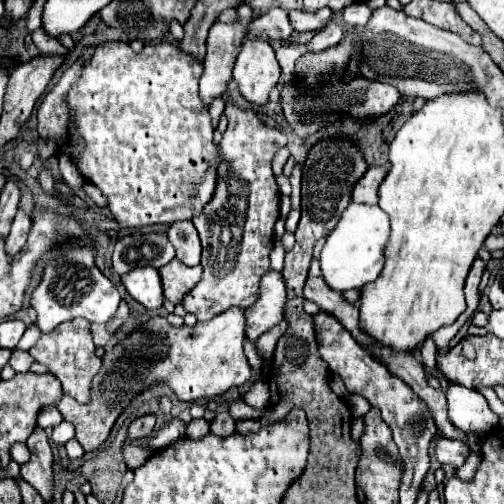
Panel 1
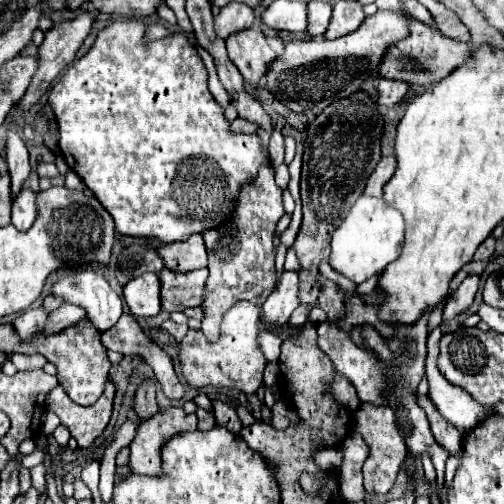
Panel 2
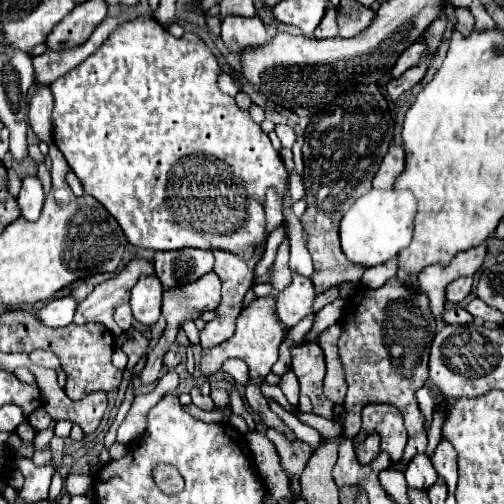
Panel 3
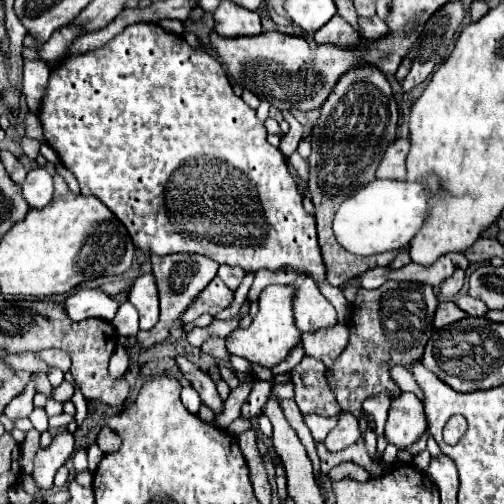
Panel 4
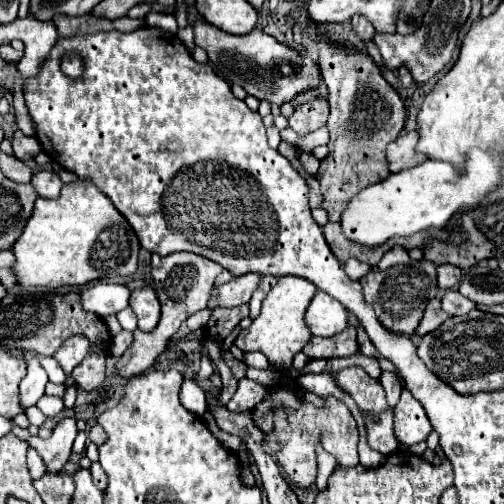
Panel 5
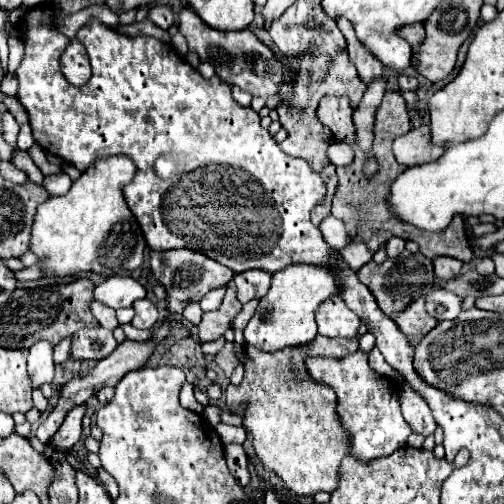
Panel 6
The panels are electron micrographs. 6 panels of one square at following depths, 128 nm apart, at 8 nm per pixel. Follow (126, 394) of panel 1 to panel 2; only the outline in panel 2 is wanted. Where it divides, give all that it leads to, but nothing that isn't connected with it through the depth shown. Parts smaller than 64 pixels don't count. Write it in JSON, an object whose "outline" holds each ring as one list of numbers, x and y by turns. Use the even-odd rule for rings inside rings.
{"outline":[[250,302,234,304,220,324,220,338,210,342,202,330,188,330,188,334,176,342,182,370,186,384,192,388,204,386,222,386,222,388,238,388,244,394,254,394,262,384,262,372,266,366,266,358,262,356,256,334,262,330,258,306],[108,378,102,396,96,400,96,404,86,408,70,400,62,386,58,385,48,393,46,405,60,416,62,424,70,430,72,438,78,442,78,448,88,448,94,444,98,436,102,436,104,428,108,426,114,394,116,394,116,386]]}

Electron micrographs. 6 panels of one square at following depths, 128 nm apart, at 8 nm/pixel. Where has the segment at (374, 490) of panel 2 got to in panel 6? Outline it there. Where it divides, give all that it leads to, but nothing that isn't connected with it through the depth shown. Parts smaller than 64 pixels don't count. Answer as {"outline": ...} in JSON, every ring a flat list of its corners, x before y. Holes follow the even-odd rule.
{"outline":[[408,384,400,386,400,408,402,408,402,416,410,424,412,432,422,434,422,436,434,434,436,422,428,410,428,404,412,388,408,388]]}

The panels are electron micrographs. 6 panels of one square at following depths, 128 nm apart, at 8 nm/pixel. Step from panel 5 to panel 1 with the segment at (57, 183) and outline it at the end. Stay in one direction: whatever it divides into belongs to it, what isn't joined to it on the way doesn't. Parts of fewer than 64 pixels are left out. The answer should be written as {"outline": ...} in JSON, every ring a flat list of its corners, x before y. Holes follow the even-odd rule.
{"outline":[[18,210,16,218,14,218,14,222,12,222,12,230,10,230,8,238,6,238,6,252,8,252,8,256,20,254,20,250,22,250,24,244,26,244,30,226,32,226,32,222,30,222,28,214,22,212,22,210]]}

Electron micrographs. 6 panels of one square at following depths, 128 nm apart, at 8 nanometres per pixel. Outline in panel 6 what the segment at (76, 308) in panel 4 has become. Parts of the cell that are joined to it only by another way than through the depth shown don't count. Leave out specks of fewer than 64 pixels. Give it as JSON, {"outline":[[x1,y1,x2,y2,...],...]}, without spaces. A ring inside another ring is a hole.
{"outline":[[110,276,94,288,94,300,114,310,128,308,134,304,134,300,144,296,146,288,130,276]]}

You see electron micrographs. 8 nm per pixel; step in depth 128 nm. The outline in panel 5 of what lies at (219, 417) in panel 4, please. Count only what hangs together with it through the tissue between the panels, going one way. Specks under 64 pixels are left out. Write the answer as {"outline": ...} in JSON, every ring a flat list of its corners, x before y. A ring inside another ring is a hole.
{"outline":[[242,378,238,382,238,390,234,392,234,396,230,398,230,402,226,404,226,408,230,412,244,412,244,410,252,410,260,400,264,400,264,392,268,392,266,386,254,382,254,380,248,380,248,378]]}

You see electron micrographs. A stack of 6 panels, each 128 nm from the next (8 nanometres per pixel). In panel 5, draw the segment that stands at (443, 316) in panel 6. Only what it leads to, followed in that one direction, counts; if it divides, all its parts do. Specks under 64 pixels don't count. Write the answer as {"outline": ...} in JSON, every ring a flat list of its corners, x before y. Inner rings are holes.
{"outline":[[448,290,440,302,442,302,442,310,448,312,450,316,464,316,476,308,476,304,468,298,460,296,458,290]]}

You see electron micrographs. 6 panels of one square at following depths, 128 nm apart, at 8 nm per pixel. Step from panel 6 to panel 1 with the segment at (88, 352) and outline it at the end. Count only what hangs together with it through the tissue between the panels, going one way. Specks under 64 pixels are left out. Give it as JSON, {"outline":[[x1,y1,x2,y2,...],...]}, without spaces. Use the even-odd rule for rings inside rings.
{"outline":[[18,348,12,352,12,356,8,360,8,364,14,368,14,372,28,372,28,368,30,368,32,362,34,362,34,358,28,352,18,350]]}

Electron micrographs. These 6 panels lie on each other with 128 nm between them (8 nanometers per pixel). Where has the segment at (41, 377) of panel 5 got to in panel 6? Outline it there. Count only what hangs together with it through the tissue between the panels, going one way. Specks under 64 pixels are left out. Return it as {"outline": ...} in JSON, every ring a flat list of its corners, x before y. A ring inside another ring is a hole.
{"outline":[[38,342,28,350,28,376,32,380,32,390,38,390,42,384,50,384,54,378,52,346,48,342]]}

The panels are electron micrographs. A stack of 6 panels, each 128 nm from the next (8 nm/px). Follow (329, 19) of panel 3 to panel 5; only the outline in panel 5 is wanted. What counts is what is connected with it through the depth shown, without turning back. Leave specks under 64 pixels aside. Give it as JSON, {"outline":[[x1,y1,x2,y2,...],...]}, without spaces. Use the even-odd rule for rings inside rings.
{"outline":[[320,34,318,38,318,54,320,54,320,70,324,84,328,86,328,104,330,104,330,116,326,122,326,128,330,132,328,140,328,156,320,162,318,168,318,182,322,188,322,208,328,212,328,224,322,228,324,238,334,252,334,256,344,266,348,258,356,258,360,262,366,262,370,266,378,266,382,256,392,246,402,246,406,250,412,250,422,244,424,232,414,234,410,238,396,238,386,242,378,248,360,248,356,244,350,244,340,230,340,214,344,206,366,186,384,180,388,172,386,162,386,146,398,138,400,130,404,128,406,110,396,94,396,90,382,78,380,68,374,64,374,60,356,48,344,48,342,42,334,42,330,34]]}

